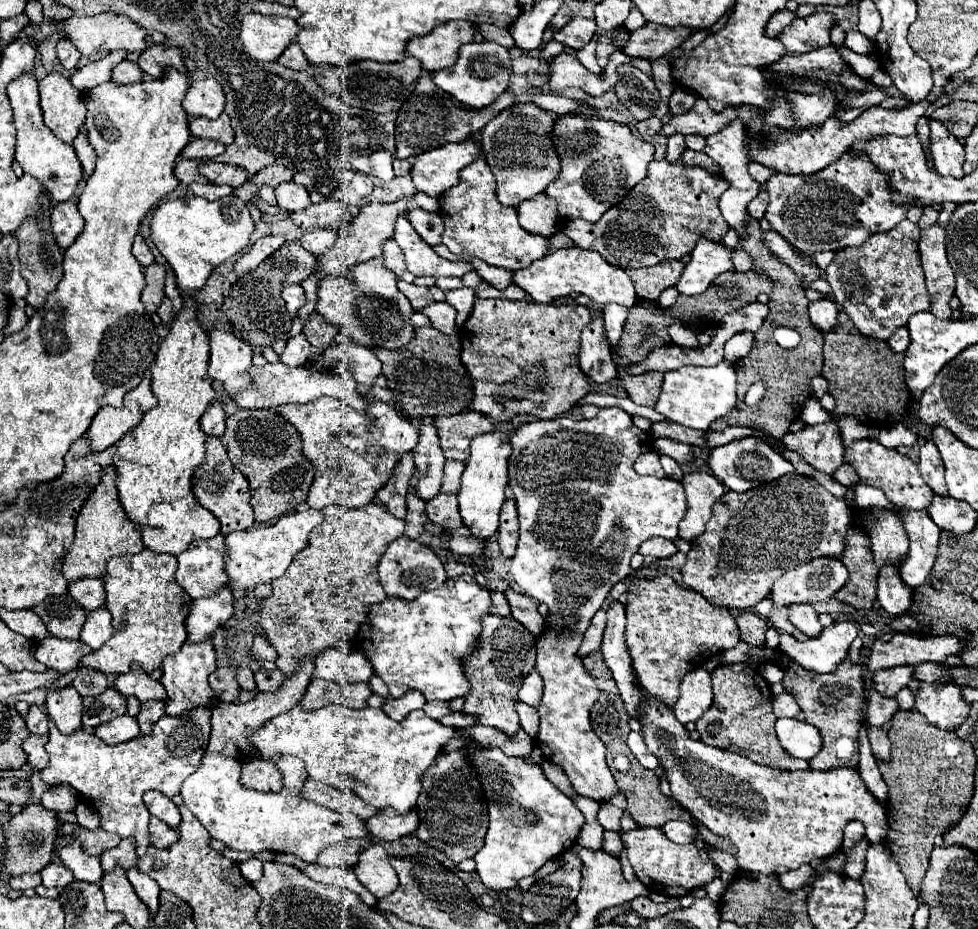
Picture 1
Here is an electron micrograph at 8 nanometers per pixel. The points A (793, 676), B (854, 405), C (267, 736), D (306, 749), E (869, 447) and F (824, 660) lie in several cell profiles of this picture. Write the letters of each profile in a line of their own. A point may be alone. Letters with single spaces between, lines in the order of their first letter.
A
B
C D
E
F

